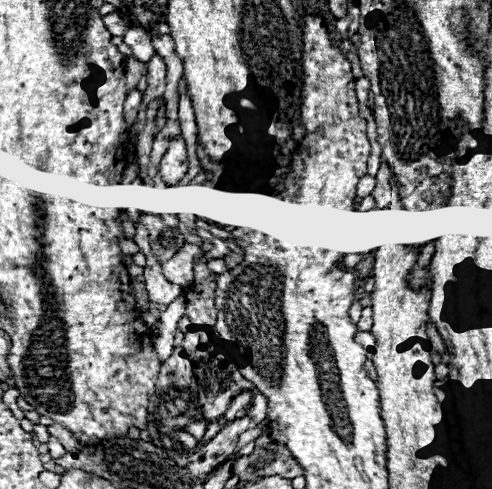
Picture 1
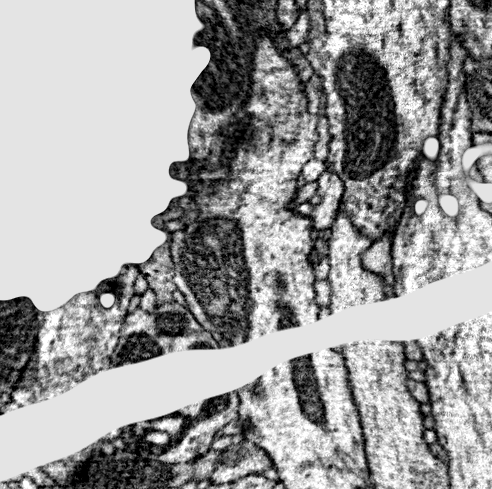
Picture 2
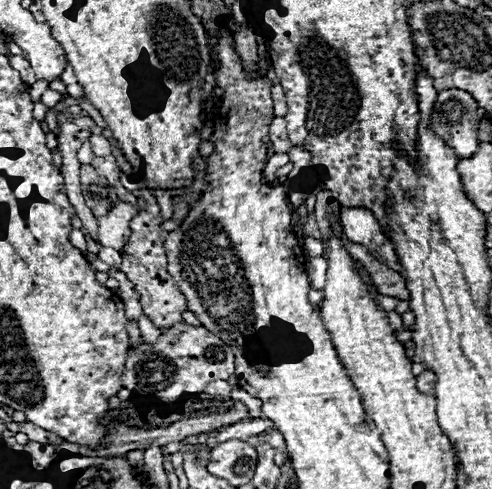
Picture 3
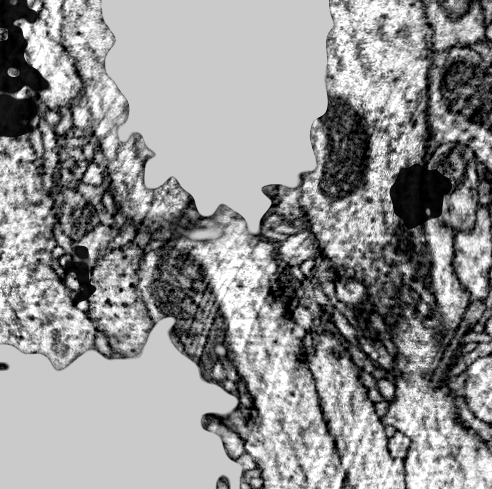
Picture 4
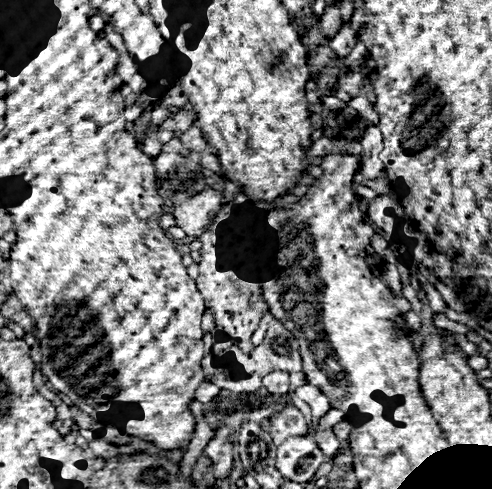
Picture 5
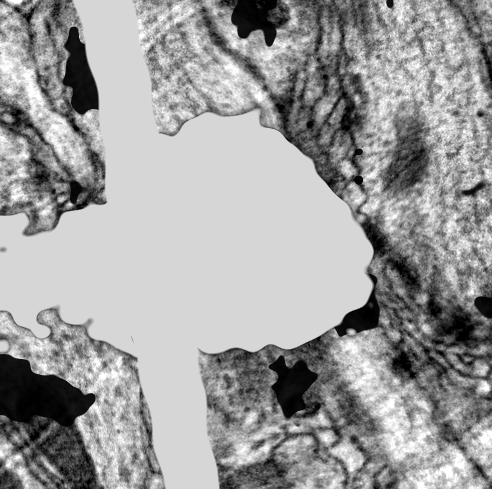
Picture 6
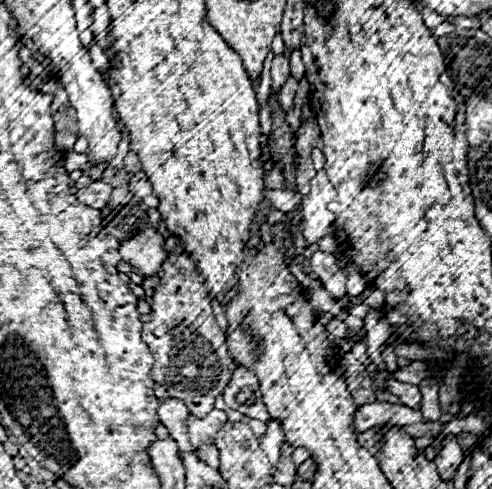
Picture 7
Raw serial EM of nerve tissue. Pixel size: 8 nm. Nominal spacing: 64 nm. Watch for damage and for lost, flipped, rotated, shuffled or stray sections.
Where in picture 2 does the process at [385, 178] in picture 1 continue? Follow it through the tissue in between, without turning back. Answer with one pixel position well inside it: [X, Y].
[332, 189]

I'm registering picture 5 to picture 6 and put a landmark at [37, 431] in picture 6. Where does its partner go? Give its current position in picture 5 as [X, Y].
[58, 347]

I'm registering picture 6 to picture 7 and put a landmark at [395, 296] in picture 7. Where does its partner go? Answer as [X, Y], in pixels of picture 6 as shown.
[438, 298]

